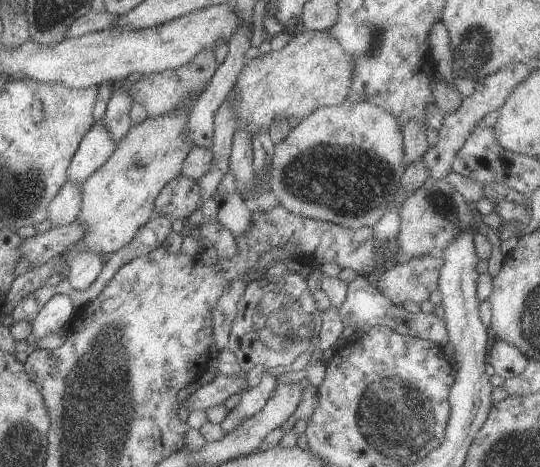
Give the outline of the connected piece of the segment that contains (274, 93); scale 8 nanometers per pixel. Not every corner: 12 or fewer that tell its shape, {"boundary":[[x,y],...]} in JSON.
{"boundary":[[297,29],[248,60],[234,91],[253,137],[350,98],[355,66],[329,30]]}

